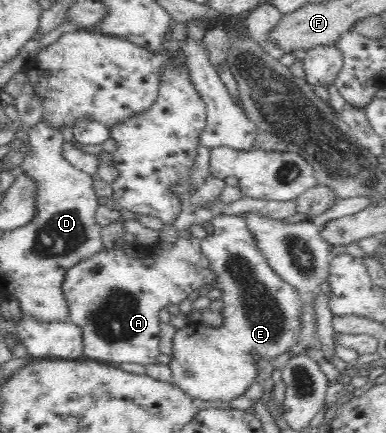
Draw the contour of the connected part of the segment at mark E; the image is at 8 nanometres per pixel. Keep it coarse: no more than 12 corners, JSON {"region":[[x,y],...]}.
{"region":[[246,219],[200,240],[220,328],[177,330],[171,382],[232,402],[295,349],[302,301]]}

